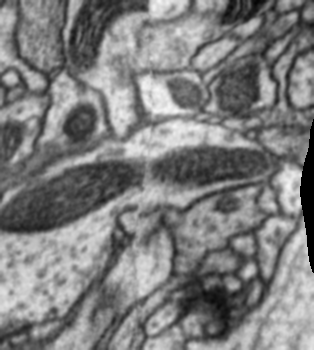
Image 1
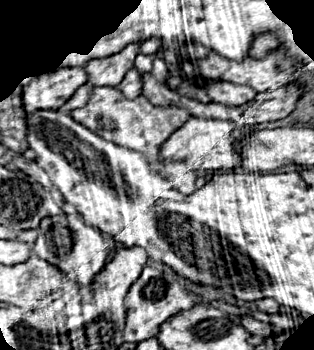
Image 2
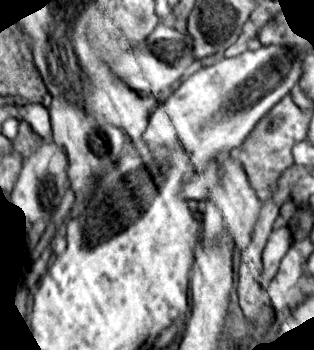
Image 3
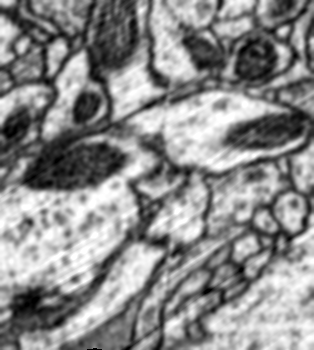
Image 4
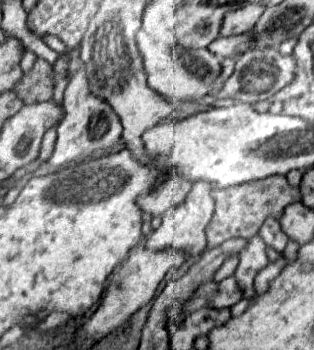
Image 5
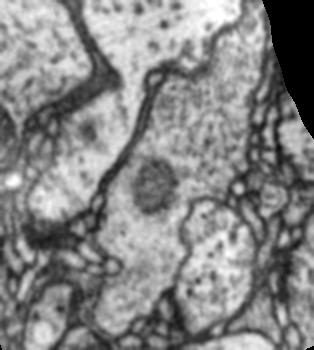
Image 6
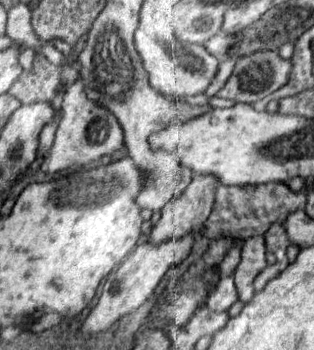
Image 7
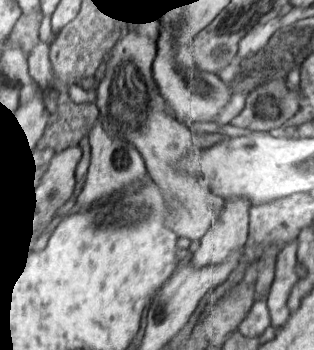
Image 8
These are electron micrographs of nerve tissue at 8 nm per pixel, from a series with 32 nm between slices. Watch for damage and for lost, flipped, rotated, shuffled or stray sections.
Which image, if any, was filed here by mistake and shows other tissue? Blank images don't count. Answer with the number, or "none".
6

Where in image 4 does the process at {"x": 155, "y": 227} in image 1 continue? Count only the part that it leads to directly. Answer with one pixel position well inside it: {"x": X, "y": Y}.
{"x": 167, "y": 183}

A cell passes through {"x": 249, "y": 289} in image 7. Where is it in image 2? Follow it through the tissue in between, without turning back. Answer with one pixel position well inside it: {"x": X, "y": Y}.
{"x": 158, "y": 69}

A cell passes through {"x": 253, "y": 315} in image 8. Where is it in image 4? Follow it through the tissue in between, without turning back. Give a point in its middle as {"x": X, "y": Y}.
{"x": 222, "y": 278}

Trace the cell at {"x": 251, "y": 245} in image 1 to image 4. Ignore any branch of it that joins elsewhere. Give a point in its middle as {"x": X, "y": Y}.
{"x": 263, "y": 220}

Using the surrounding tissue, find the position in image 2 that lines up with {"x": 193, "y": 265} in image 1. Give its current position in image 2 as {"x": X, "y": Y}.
{"x": 172, "y": 107}

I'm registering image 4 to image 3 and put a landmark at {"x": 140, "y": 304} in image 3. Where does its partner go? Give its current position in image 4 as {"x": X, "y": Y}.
{"x": 47, "y": 260}

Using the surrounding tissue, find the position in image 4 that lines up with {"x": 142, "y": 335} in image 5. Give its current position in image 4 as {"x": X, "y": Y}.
{"x": 136, "y": 323}

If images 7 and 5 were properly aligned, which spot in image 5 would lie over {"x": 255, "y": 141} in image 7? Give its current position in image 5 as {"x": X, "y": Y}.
{"x": 254, "y": 140}

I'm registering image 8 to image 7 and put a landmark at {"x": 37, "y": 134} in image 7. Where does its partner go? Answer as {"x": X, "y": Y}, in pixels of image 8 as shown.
{"x": 73, "y": 172}

